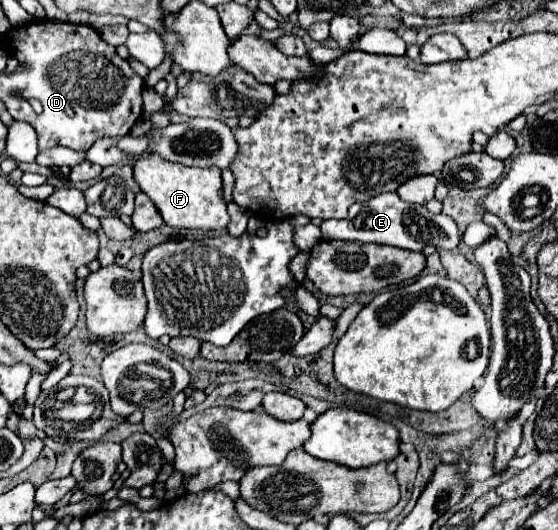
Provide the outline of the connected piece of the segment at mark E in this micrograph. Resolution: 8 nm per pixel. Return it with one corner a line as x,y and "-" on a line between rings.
383,193
375,195
369,201
353,203
349,207
347,219
329,219
321,225
323,239
329,241
361,241
361,243
379,243
379,245
393,245
411,251
423,251
427,245
437,249
457,249
461,237
457,223
443,213
431,213
425,205
407,203
399,199
397,193

